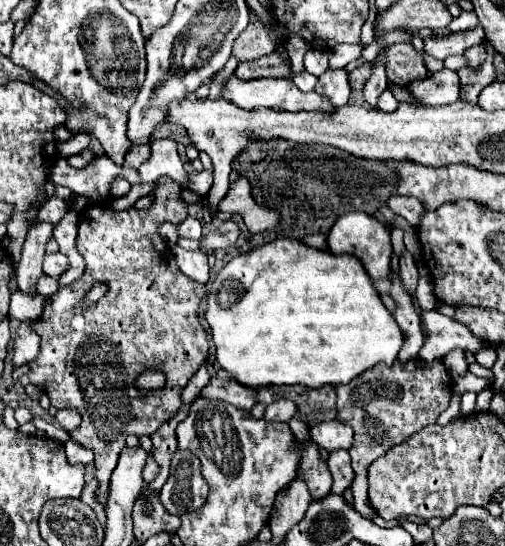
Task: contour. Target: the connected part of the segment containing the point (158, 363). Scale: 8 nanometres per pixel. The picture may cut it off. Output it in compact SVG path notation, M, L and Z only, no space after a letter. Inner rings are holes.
M168 176L160 178L158 184L160 186L154 190L154 204L148 210L130 208L116 212L104 204L92 204L80 212L88 214L80 216L78 226L78 252L86 262L84 274L80 280L66 288L58 288L56 294L46 298L44 312L34 322L34 330L38 330L38 336L42 338L40 354L28 364L30 372L20 378L22 386L36 384L42 388L54 408L76 408L82 414L82 424L70 434L70 438L94 450L96 478L100 480L96 494L102 506L106 506L110 474L118 462L118 454L126 446L126 436L152 436L164 422L174 418L180 410L180 394L184 386L208 358L206 332L198 320L198 308L206 296L206 288L178 270L174 254L158 234L158 226L162 222L180 224L188 216L186 204L178 196L182 188ZM96 282L108 284L108 292L98 300L98 304L84 308L82 300ZM148 368L158 368L166 374L166 390L158 390L158 394L146 394L146 398L142 398L142 394L134 390L134 378Z

